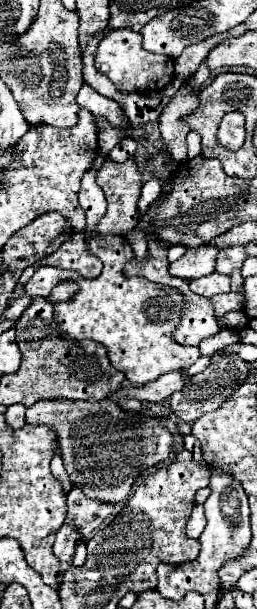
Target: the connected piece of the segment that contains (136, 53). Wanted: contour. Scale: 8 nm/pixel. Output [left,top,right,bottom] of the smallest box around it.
[95,30,173,92]

